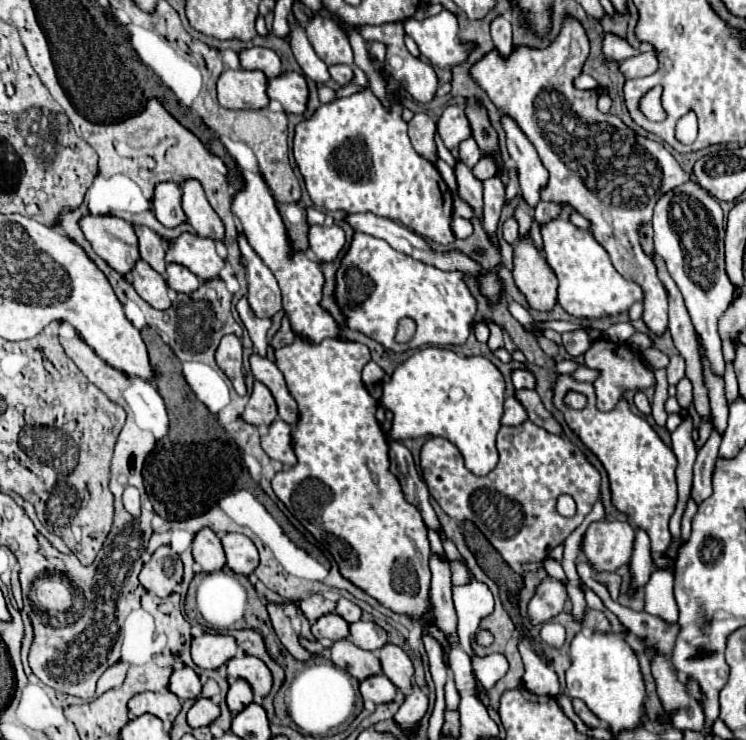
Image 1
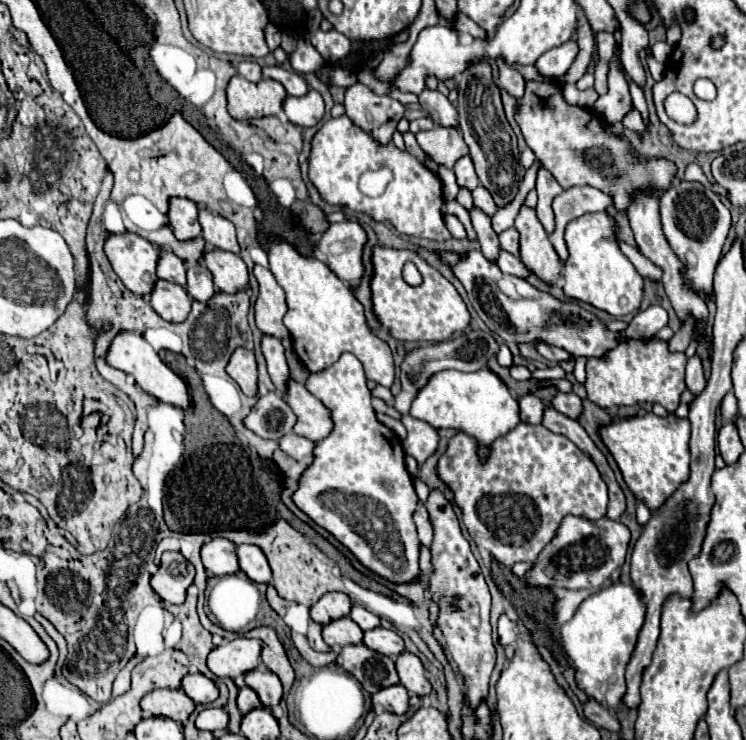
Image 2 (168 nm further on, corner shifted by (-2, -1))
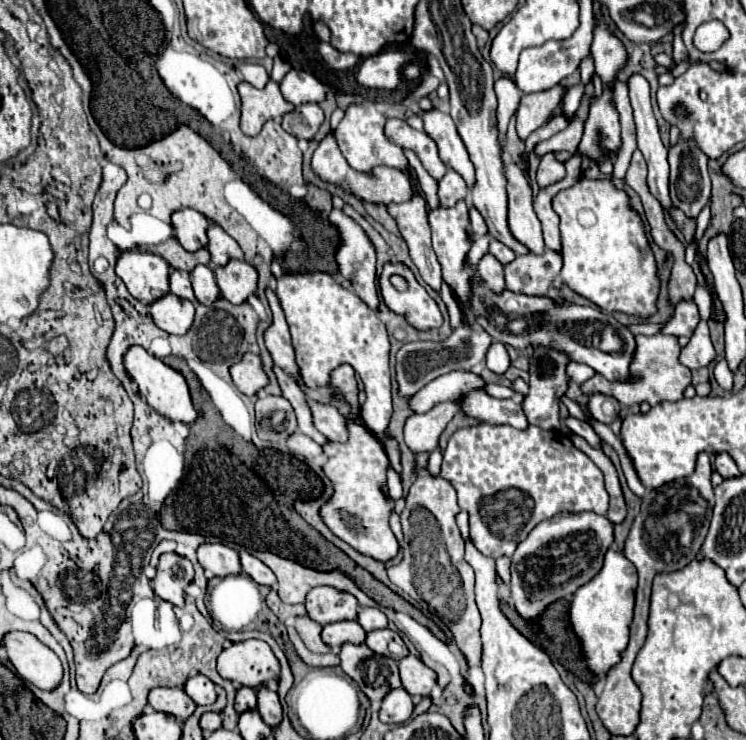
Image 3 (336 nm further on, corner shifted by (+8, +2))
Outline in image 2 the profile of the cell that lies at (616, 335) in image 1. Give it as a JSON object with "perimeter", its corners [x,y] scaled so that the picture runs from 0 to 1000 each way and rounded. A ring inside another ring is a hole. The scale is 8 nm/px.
{"perimeter":[[[885,412],[869,415],[866,420],[858,420],[842,439],[839,447],[834,447],[834,455],[853,455],[853,458],[869,458],[877,455],[887,442],[895,439],[895,426]]]}

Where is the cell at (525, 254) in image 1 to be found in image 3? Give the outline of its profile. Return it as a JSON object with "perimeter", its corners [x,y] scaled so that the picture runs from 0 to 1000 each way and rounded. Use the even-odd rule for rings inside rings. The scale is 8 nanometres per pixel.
{"perimeter":[[[681,222],[681,305],[684,314],[700,332],[705,332],[713,343],[727,343],[732,338],[727,324],[724,300],[713,284],[713,257],[708,243],[702,241],[697,224]]]}

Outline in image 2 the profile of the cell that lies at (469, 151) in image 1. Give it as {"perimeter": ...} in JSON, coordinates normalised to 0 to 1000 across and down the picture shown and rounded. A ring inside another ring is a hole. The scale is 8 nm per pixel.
{"perimeter":[[[627,209],[619,212],[617,218],[611,218],[609,234],[611,234],[614,253],[622,253],[627,258],[635,258],[643,250],[641,247],[641,239],[638,239],[638,231],[635,231],[635,223],[633,223],[633,215]]]}

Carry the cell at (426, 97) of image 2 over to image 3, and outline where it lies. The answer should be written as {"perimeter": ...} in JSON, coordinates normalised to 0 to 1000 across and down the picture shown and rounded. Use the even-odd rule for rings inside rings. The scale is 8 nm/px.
{"perimeter":[[[576,146],[576,149],[560,149],[560,157],[568,162],[568,178],[587,195],[587,205],[590,214],[598,224],[609,227],[627,251],[635,249],[635,224],[627,214],[627,205],[622,200],[619,186],[611,178],[609,162],[603,159],[603,154],[590,151],[587,146]]]}

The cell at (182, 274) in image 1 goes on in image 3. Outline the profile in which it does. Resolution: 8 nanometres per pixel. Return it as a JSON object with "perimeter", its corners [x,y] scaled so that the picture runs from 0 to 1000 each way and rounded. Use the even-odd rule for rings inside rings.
{"perimeter":[[[263,359],[255,368],[255,378],[257,378],[260,400],[263,400],[263,405],[268,411],[276,411],[279,414],[279,411],[284,411],[295,400],[295,392],[290,386],[284,362],[279,362],[279,359]]]}

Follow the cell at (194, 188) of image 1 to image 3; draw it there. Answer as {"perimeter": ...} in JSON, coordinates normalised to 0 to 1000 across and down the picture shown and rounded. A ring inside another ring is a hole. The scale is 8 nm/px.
{"perimeter":[[[282,300],[282,311],[276,316],[279,316],[279,332],[276,335],[284,346],[287,359],[300,359],[308,349],[319,349],[319,351],[327,349],[319,327],[311,319],[306,319],[300,314],[300,308],[292,305],[290,300]]]}

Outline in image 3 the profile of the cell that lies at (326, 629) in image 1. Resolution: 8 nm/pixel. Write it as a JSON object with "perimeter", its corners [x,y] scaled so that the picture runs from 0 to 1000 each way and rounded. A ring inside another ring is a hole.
{"perimeter":[[[458,838],[458,841],[445,841],[445,843],[437,843],[432,849],[432,865],[440,870],[440,873],[458,873],[464,868],[469,870],[485,870],[491,862],[491,854],[483,849],[480,841],[472,841],[472,838]]]}

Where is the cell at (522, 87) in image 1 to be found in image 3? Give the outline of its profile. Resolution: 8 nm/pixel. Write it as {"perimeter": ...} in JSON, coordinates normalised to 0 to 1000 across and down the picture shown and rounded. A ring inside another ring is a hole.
{"perimeter":[[[743,205],[732,208],[727,216],[724,216],[724,224],[721,224],[721,235],[718,235],[718,243],[721,243],[721,251],[735,251],[740,246],[748,246],[756,241],[756,222],[745,214]]]}

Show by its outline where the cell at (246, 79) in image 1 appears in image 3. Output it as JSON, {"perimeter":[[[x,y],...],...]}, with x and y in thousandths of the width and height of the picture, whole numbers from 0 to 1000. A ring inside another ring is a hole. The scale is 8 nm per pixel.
{"perimeter":[[[365,108],[349,122],[335,116],[332,111],[322,111],[319,127],[324,135],[322,170],[332,184],[346,181],[357,162],[365,162],[394,149],[394,143],[378,132],[373,114]]]}

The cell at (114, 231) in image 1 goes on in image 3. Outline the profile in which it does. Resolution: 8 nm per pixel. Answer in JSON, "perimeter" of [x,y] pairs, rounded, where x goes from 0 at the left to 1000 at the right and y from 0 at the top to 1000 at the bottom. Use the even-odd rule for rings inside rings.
{"perimeter":[[[182,338],[158,341],[155,373],[190,411],[204,411],[225,395],[225,370],[228,357],[217,346]]]}

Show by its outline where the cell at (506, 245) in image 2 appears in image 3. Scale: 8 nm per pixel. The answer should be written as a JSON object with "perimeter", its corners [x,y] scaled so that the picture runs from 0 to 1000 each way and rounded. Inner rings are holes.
{"perimeter":[[[657,324],[657,341],[660,341],[673,357],[681,357],[681,354],[686,354],[686,351],[692,349],[689,338],[684,338],[681,332],[673,332],[673,327],[668,327],[668,324]]]}

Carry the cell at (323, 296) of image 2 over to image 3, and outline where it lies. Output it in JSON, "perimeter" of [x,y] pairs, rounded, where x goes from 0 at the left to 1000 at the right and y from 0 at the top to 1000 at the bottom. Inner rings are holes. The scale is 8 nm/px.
{"perimeter":[[[381,368],[381,370],[370,373],[370,397],[375,403],[375,411],[383,424],[383,435],[389,441],[391,468],[394,468],[397,489],[399,489],[408,519],[413,524],[437,522],[442,500],[458,489],[466,489],[488,516],[491,543],[485,546],[485,565],[504,589],[515,589],[515,584],[523,573],[523,562],[525,562],[523,497],[520,497],[523,462],[517,454],[517,441],[507,432],[504,422],[496,419],[458,376],[450,376],[448,370],[440,370],[440,368],[408,368],[408,370]]]}

